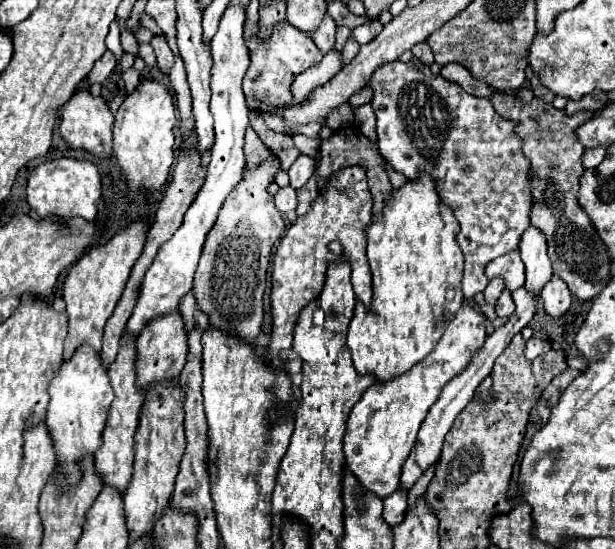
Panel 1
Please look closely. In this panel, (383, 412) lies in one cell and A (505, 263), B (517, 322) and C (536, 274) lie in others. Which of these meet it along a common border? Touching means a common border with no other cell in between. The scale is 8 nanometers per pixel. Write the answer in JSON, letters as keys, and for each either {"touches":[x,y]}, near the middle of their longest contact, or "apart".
{"A":"apart","B":{"touches":[434,403]},"C":"apart"}

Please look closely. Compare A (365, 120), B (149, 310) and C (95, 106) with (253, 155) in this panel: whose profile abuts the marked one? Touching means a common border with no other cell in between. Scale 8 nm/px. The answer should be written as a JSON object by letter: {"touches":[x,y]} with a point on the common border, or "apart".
{"A":"apart","B":{"touches":[243,146]},"C":"apart"}

